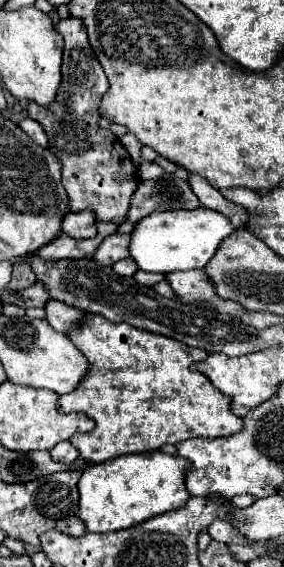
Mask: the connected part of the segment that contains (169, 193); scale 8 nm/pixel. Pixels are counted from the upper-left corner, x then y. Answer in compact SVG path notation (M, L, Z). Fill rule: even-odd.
M163 175L159 179L139 183L137 191L131 197L131 209L127 217L131 221L137 221L151 215L153 211L195 207L199 207L199 199L191 191L191 187L173 175Z

